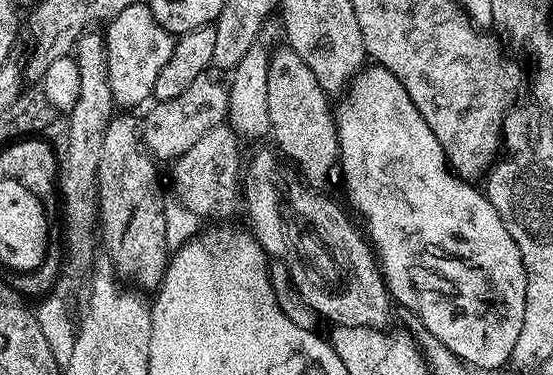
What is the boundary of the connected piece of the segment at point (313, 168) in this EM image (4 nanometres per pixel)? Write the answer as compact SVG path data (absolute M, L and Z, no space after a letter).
M282 46L278 52L274 51L269 58L267 66L267 114L269 115L269 131L271 140L281 147L280 155L297 163L301 171L300 179L310 187L322 187L328 182L329 175L334 175L339 164L341 151L339 150L339 138L337 137L337 122L334 109L329 108L330 97L319 86L319 78L311 74L311 66L295 54L295 50L288 46Z

